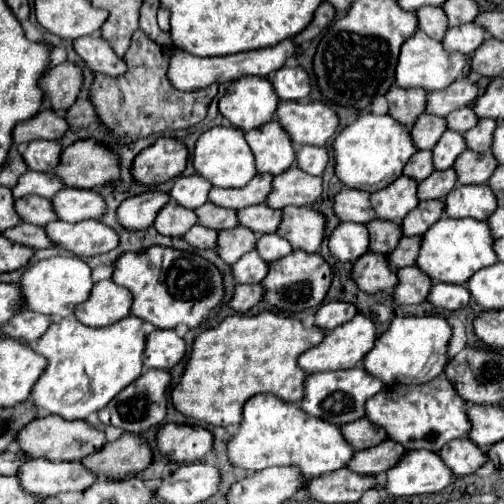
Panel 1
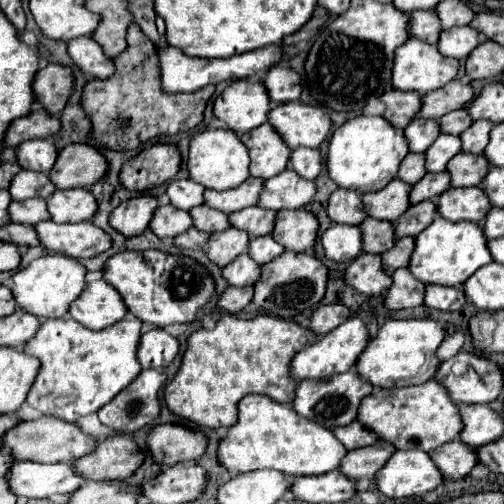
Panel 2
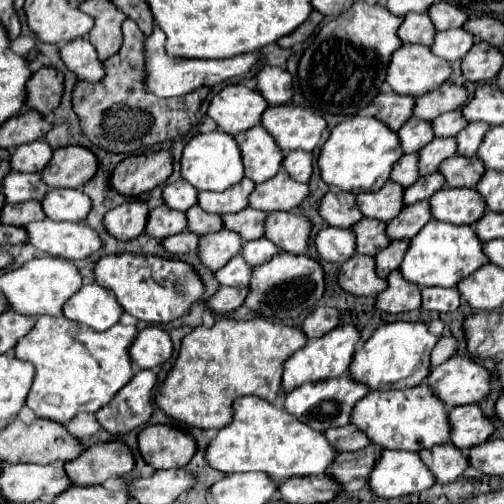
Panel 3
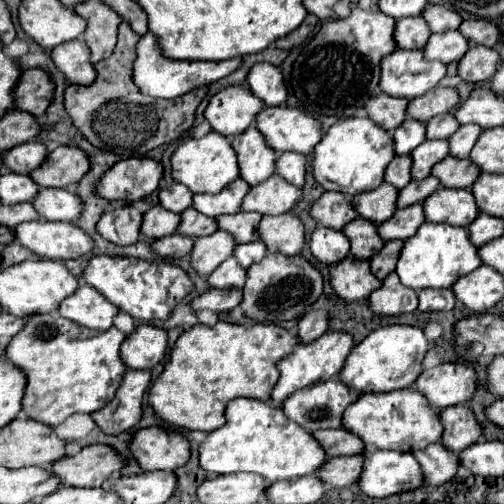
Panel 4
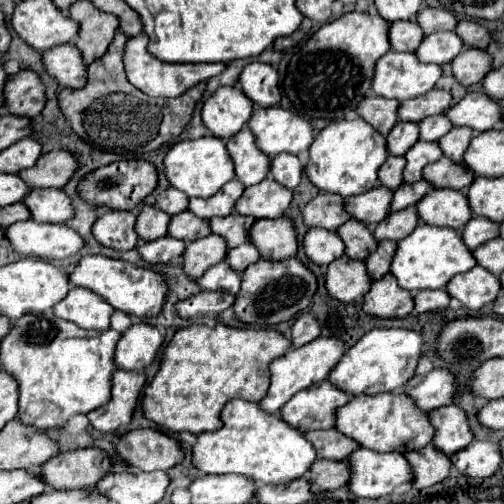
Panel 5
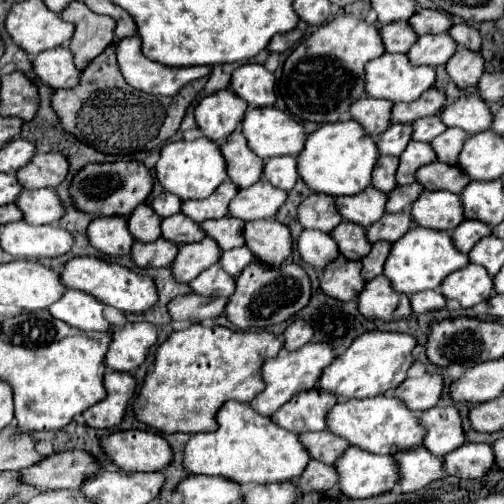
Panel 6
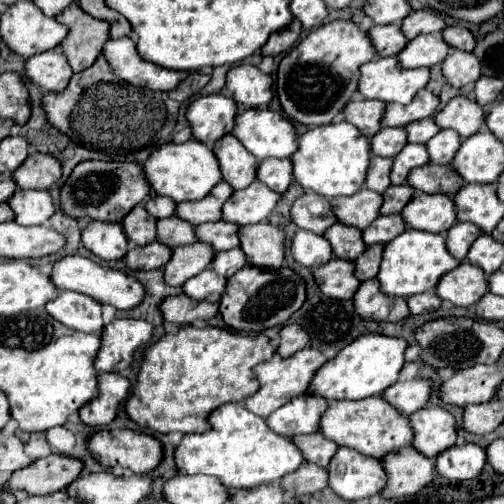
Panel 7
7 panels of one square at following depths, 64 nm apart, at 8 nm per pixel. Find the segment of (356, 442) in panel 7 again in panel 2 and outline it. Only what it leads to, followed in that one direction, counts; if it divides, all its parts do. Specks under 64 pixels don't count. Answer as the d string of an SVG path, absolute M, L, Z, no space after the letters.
M434 378L424 382L422 386L406 386L406 388L376 388L372 396L364 398L360 404L358 420L376 432L380 440L392 442L398 450L424 450L430 452L446 442L458 438L464 428L456 402L448 396L446 388Z

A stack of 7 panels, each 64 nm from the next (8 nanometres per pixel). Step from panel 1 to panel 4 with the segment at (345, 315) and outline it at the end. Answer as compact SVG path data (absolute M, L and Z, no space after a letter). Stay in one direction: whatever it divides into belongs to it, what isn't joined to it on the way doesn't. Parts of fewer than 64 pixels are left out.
M310 310L298 322L300 342L312 342L320 338L326 330L328 330L328 312L322 312L322 310Z

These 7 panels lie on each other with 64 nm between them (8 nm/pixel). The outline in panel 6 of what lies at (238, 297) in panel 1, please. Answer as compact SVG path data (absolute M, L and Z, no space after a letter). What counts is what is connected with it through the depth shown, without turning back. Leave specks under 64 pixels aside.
M188 294L178 296L168 304L170 316L174 320L206 320L216 318L224 312L228 304L228 298L212 298L212 296L200 296L200 294Z

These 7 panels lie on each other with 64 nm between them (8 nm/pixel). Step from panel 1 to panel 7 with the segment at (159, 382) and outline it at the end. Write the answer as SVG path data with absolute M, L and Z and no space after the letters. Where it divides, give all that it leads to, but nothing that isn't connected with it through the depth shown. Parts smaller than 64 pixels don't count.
M112 372L100 374L98 386L100 396L80 410L80 420L88 426L108 426L116 418L120 402L124 402L130 392L130 380Z

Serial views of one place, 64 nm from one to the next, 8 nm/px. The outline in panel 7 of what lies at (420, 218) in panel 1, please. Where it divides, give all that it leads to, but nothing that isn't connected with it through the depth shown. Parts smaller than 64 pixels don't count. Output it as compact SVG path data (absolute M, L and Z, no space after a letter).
M390 214L390 216L378 216L364 232L362 238L368 246L372 244L386 244L388 240L394 240L400 232L404 232L404 220L400 214Z

